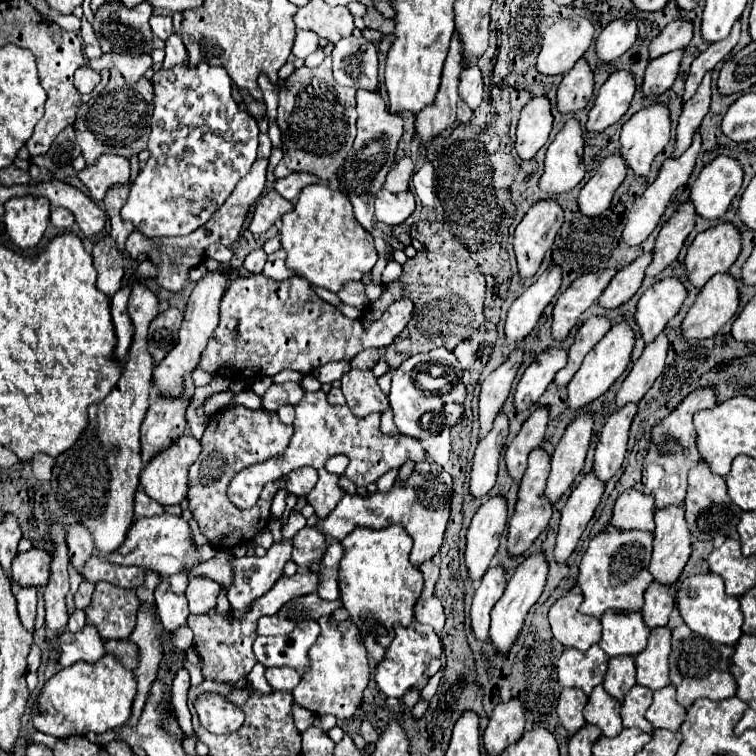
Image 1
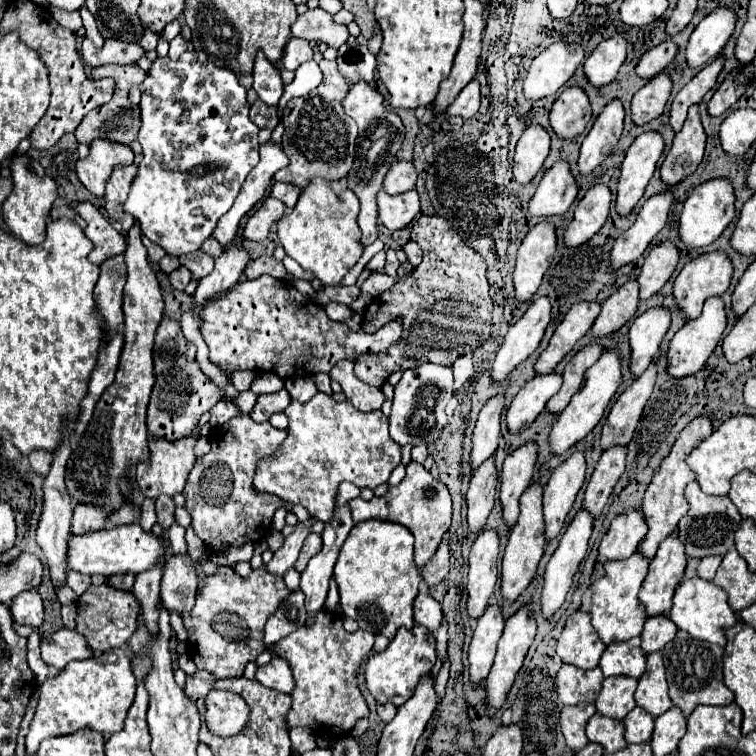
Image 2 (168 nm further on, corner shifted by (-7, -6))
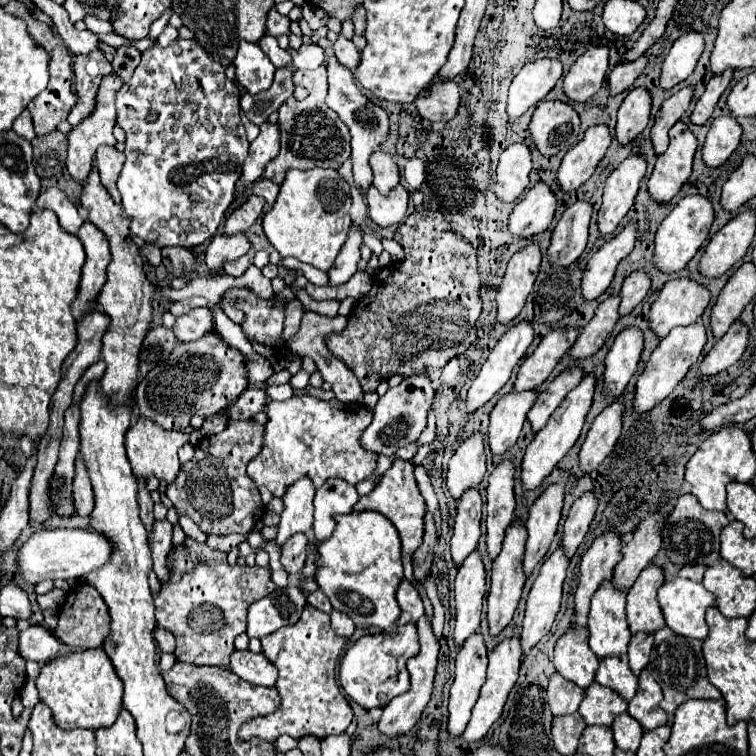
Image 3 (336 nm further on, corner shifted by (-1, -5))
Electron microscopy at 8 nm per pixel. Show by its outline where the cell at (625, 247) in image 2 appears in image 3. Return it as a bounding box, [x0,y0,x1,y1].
[581,220,637,300]

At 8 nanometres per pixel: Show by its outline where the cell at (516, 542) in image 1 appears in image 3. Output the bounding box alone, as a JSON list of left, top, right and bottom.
[487,520,527,634]

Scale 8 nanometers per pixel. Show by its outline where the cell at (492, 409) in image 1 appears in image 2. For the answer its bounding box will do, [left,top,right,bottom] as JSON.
[469,395,505,471]

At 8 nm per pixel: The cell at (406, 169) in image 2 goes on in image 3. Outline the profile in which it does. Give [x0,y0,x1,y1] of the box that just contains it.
[371,150,401,194]

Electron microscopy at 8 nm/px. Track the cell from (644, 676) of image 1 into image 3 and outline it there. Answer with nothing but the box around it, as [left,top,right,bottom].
[629,668,667,730]

